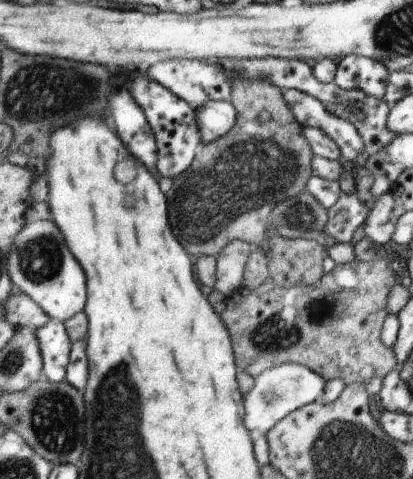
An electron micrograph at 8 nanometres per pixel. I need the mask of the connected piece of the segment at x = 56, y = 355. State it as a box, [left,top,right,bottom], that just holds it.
[35,319,71,382]

